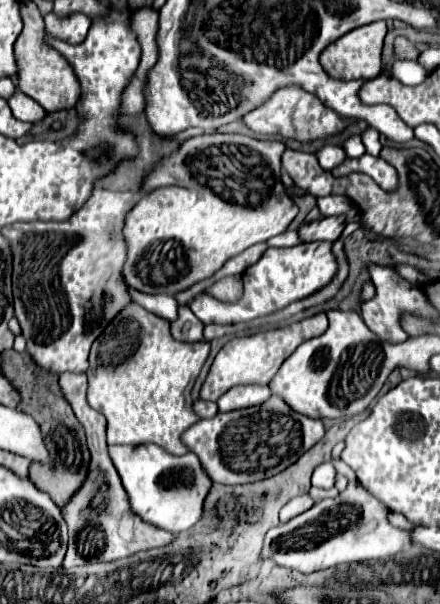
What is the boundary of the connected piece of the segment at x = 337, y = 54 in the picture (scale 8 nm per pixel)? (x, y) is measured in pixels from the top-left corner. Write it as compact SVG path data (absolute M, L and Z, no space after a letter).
M373 22L361 28L355 28L347 32L345 36L337 38L333 44L329 44L321 52L321 66L323 70L335 78L335 80L371 80L377 78L383 70L381 62L381 50L383 50L383 38L387 34L385 22Z

